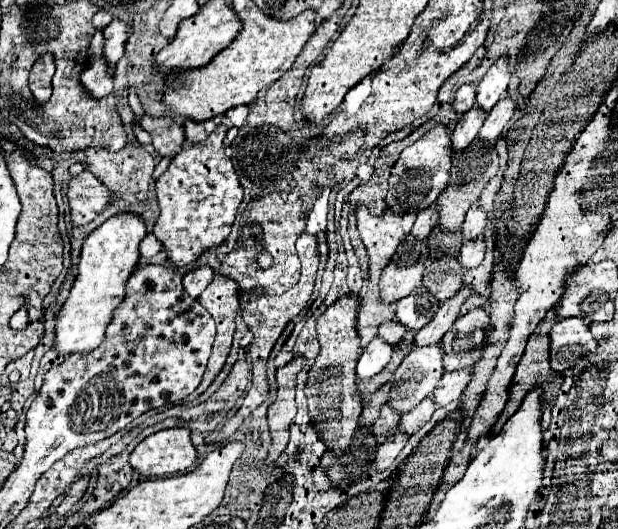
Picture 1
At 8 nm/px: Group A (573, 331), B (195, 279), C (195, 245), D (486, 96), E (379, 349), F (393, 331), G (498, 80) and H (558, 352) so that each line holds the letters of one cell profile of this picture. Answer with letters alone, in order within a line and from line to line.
A H
B
C
D G
E
F

